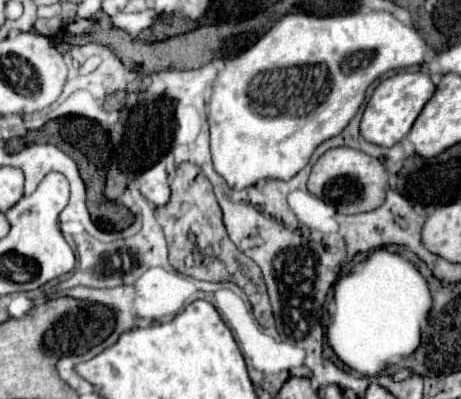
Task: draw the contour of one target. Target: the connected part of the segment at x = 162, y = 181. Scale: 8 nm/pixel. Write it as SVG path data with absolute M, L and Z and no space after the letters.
M156 163L148 171L144 171L140 175L138 183L140 183L140 193L154 207L164 207L170 201L170 187L168 187L168 177L166 177L164 163Z

